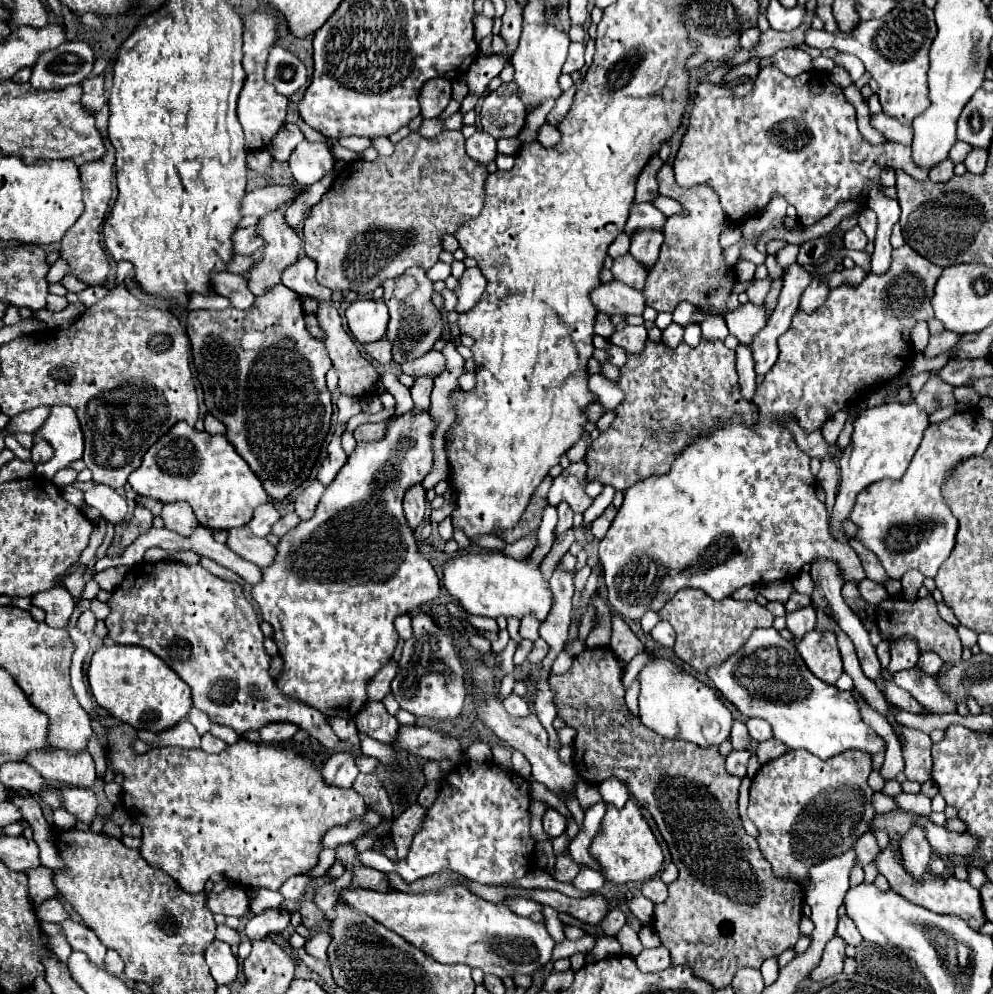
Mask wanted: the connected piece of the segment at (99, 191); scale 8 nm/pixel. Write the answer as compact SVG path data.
M106 152L106 154L97 160L97 162L89 162L83 164L79 168L81 172L81 188L83 188L83 200L85 200L85 212L81 214L81 218L71 226L71 230L67 230L67 234L61 240L61 258L69 264L69 270L75 272L75 276L85 282L87 286L97 286L97 284L105 284L107 274L109 274L109 260L107 260L107 252L101 246L101 224L105 220L105 214L109 210L109 198L113 194L111 188L111 178L113 178L115 164L115 152Z

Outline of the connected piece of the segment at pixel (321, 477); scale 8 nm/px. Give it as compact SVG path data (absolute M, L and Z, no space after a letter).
M339 424L337 426L337 430L335 430L335 436L333 436L333 440L329 442L329 446L327 446L327 458L323 460L323 464L321 464L321 468L319 468L319 472L317 472L317 480L321 482L321 484L329 484L329 482L333 482L333 478L337 476L337 472L343 468L343 464L347 462L347 454L343 452L343 448L341 448L341 432L343 432L343 424Z

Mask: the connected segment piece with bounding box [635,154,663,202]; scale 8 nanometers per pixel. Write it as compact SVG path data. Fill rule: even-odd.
M655 154L651 156L651 160L645 164L645 168L641 170L639 178L637 178L637 190L635 190L635 202L651 202L659 192L657 192L657 180L655 174L661 168L663 160Z

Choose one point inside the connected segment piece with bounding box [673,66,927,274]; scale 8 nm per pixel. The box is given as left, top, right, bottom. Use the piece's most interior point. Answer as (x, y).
(799, 140)

